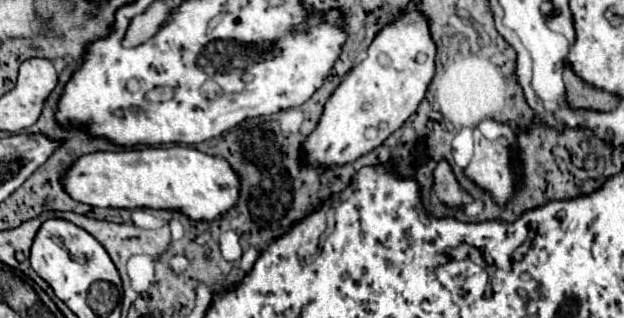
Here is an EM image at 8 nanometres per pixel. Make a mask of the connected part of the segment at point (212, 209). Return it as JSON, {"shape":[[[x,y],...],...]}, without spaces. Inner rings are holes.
{"shape":[[[190,146],[86,154],[74,162],[74,166],[62,178],[62,184],[74,200],[90,206],[110,206],[110,208],[126,208],[126,210],[136,210],[136,208],[178,210],[196,222],[214,222],[224,212],[234,208],[240,196],[240,176],[234,172],[234,168],[224,158],[204,154]]]}

